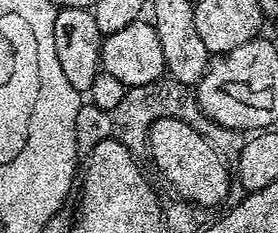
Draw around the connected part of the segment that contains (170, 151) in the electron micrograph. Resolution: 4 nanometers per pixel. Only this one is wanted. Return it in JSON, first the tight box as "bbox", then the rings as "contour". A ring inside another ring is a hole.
{"bbox":[147,117,233,210],"contour":[[[179,117],[160,118],[149,126],[147,143],[160,174],[177,194],[175,196],[180,201],[207,210],[228,196],[229,186],[233,182],[230,169],[228,172],[220,154],[215,150],[217,148],[196,130],[192,123]]]}

